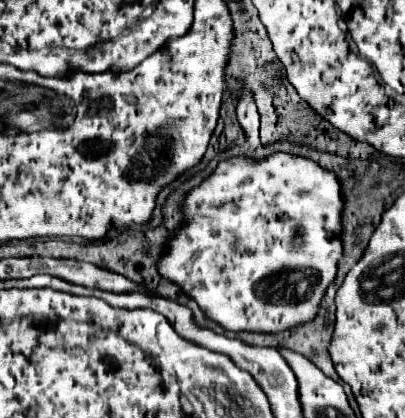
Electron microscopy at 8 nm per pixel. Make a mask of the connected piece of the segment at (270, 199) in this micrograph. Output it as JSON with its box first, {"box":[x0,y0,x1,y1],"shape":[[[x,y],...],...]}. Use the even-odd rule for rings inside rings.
{"box":[157,152,345,334],"shape":[[[275,152],[263,160],[253,160],[249,156],[233,156],[217,164],[213,174],[205,178],[199,186],[195,186],[187,196],[183,198],[179,212],[181,222],[173,230],[173,234],[167,240],[167,248],[163,250],[163,256],[157,262],[157,270],[163,278],[177,284],[189,298],[193,298],[199,308],[205,312],[205,316],[225,330],[231,332],[267,332],[267,334],[279,334],[287,330],[297,330],[299,326],[311,322],[319,314],[321,300],[325,296],[325,290],[329,284],[333,284],[337,276],[337,264],[343,258],[343,210],[345,210],[345,194],[339,182],[339,176],[331,170],[325,170],[315,160],[305,156],[295,156],[287,152]]]}

